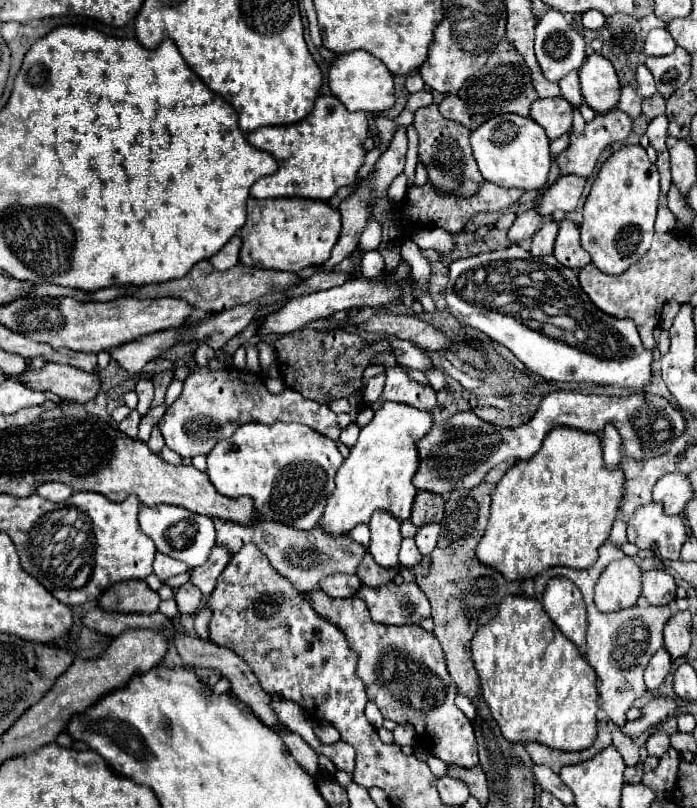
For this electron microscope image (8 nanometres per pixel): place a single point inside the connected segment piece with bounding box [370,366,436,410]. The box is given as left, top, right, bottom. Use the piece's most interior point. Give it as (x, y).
(399, 388)

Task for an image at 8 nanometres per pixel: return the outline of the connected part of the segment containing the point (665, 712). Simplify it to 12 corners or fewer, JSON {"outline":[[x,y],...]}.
{"outline":[[652,698],[638,720],[620,730],[636,740],[672,716],[676,702]]}

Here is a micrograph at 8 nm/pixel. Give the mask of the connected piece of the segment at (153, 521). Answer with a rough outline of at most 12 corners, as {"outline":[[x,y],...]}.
{"outline":[[144,506],[138,520],[156,548],[190,568],[216,544],[212,518]]}

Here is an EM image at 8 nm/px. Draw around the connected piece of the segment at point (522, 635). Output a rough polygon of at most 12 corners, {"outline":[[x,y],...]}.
{"outline":[[536,598],[472,638],[510,742],[596,740],[592,666]]}

